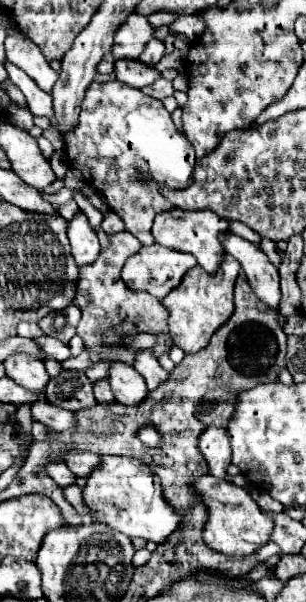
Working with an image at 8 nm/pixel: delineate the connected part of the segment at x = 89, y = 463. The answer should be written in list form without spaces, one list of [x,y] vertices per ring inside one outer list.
[[[68,453],[68,457],[64,457],[64,459],[66,459],[68,469],[78,477],[86,477],[86,473],[90,473],[90,469],[94,469],[98,465],[98,459],[94,459],[94,453],[90,453],[90,455]]]

